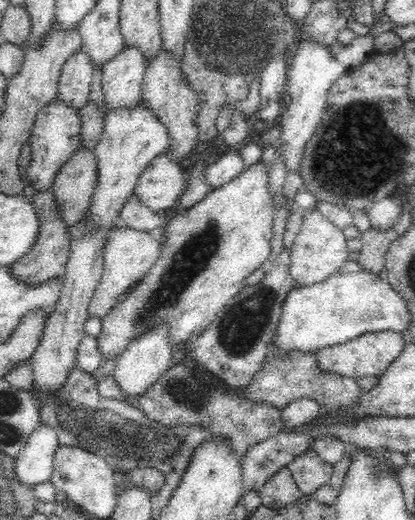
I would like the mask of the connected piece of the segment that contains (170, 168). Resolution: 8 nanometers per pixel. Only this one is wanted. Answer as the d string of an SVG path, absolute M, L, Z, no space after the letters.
M165 151L152 159L133 189L144 204L162 215L166 208L178 202L187 182L188 176L180 163L172 160Z

